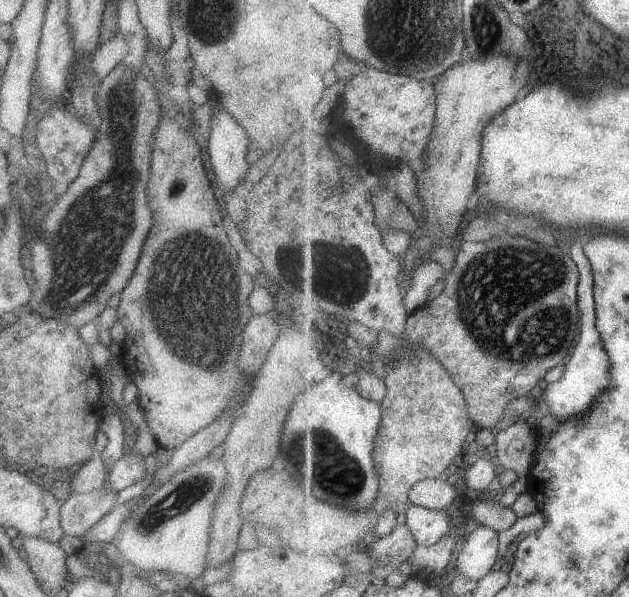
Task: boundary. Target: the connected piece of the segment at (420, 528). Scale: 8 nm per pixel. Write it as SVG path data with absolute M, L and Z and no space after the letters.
M415 504L408 510L407 527L418 540L420 546L440 543L452 531L452 517L448 510L433 510Z

